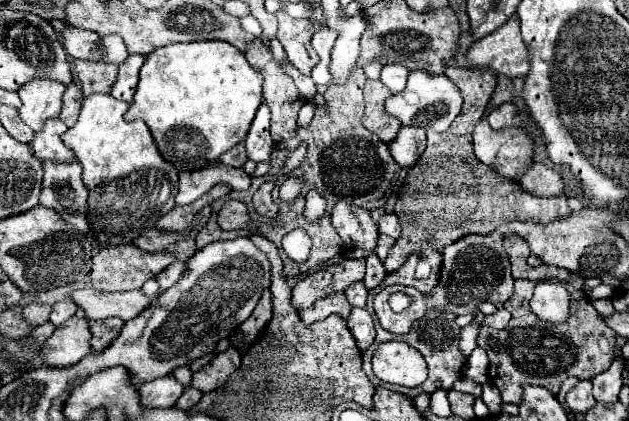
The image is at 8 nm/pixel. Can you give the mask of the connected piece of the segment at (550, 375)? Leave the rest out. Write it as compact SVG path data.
M529 279L515 281L515 293L509 301L505 301L505 309L513 315L509 325L501 331L495 331L495 339L499 341L499 349L489 353L489 379L501 391L505 403L519 405L523 399L523 385L539 385L557 395L561 383L569 377L577 379L593 379L595 375L609 369L613 363L613 331L599 319L599 313L593 309L583 291L567 285L571 295L571 311L565 325L559 323L543 323L529 307L533 287L537 283Z

